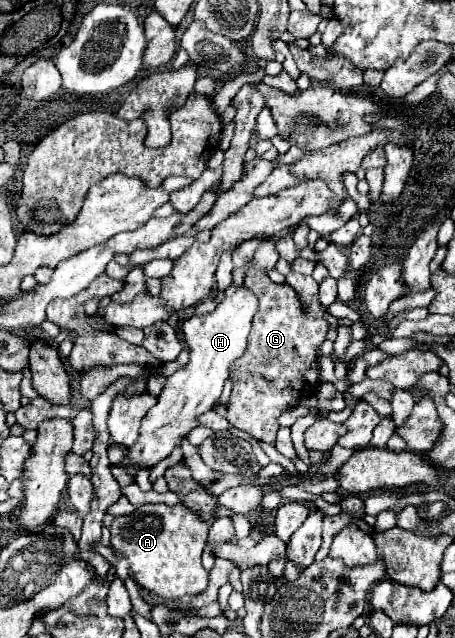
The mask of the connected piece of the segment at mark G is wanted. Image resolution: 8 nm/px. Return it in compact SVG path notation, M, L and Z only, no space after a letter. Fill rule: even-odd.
M252 270L244 284L258 296L260 308L254 316L248 348L230 368L234 388L225 417L234 428L274 444L282 410L318 390L318 346L326 338L328 322L308 318L292 286L274 284L262 270Z

